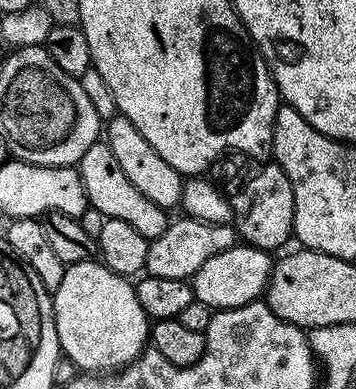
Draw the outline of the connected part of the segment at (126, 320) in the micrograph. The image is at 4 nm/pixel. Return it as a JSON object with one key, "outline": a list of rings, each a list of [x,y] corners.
{"outline":[[[99,260],[73,262],[65,269],[62,284],[52,294],[52,312],[56,315],[63,357],[70,359],[80,372],[115,372],[128,366],[146,349],[150,338],[150,320],[142,312],[142,304],[138,304],[135,285]]]}

